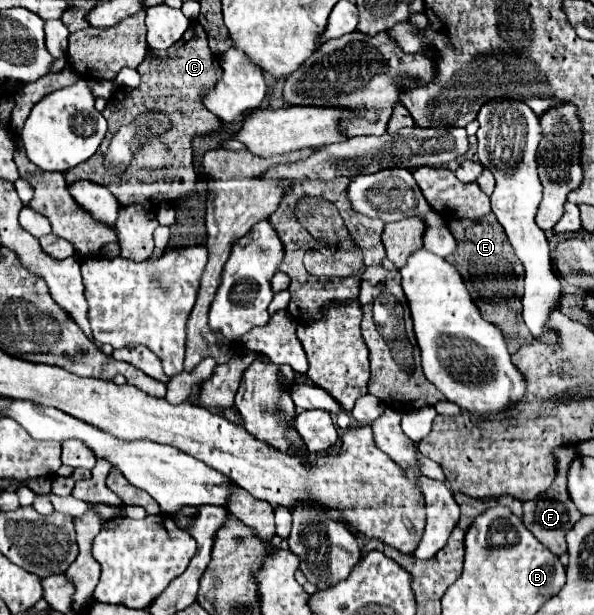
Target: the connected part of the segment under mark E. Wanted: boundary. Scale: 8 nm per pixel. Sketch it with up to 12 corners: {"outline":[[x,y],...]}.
{"outline":[[493,213],[449,221],[449,263],[515,353],[525,269]]}

